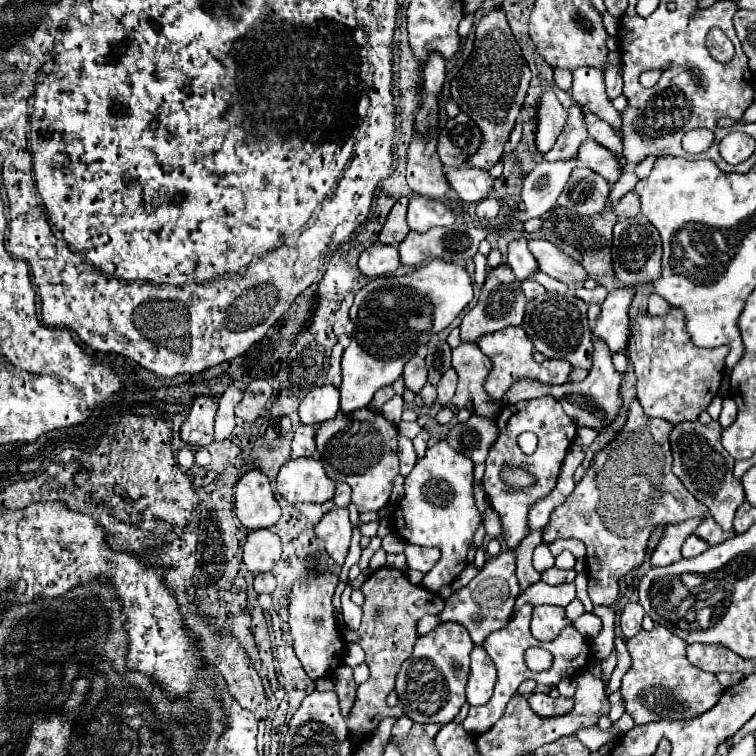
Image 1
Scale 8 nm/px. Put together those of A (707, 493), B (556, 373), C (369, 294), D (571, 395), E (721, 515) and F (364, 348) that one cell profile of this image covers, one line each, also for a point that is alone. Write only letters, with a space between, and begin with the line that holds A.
A E
B
C F
D

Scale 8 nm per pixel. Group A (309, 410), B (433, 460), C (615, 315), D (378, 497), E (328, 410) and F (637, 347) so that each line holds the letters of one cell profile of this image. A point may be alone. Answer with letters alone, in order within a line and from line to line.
A E
B
C
D
F

